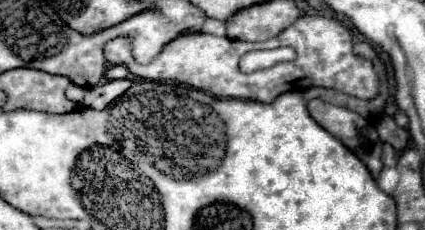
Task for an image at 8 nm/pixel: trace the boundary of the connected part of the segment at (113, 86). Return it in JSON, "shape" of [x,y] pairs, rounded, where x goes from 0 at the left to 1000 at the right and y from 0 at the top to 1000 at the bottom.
{"shape":[[[285,343],[285,352],[252,352],[224,378],[200,387],[195,422],[195,465],[214,474],[247,474],[261,439],[271,439],[280,413],[289,413],[308,378],[308,343]]]}

